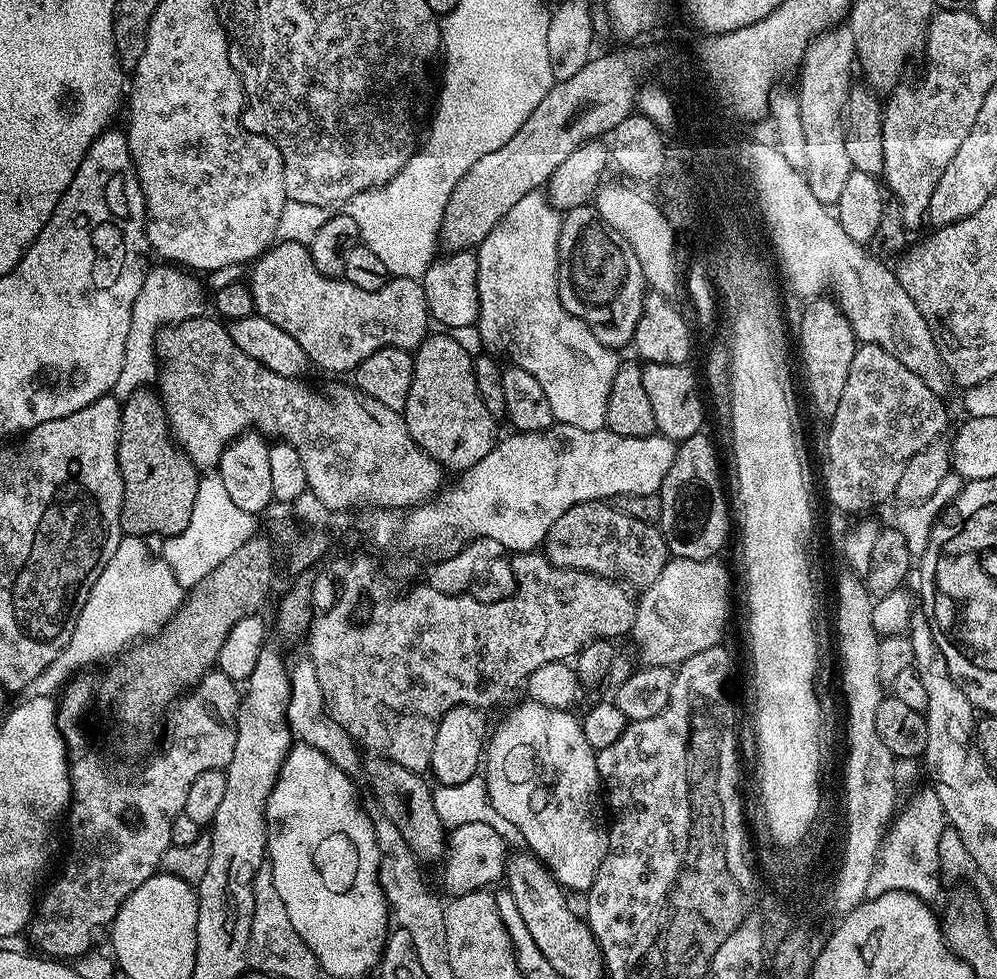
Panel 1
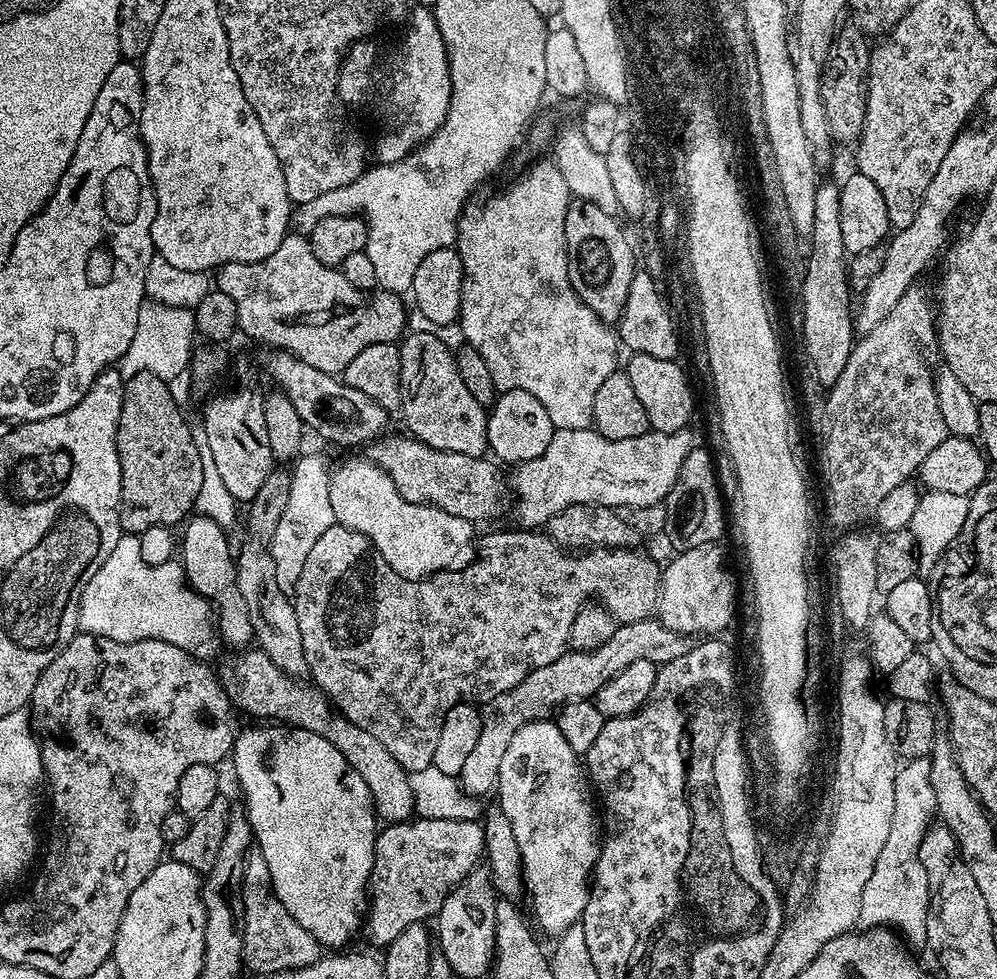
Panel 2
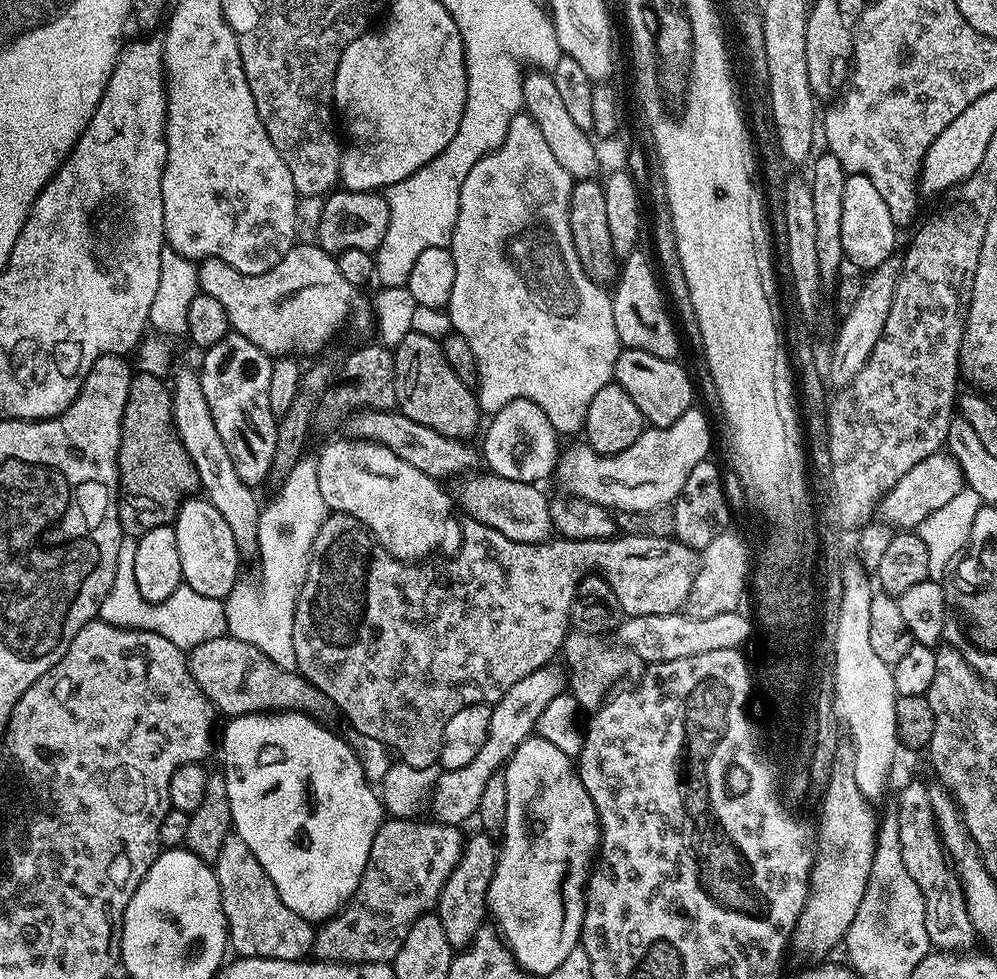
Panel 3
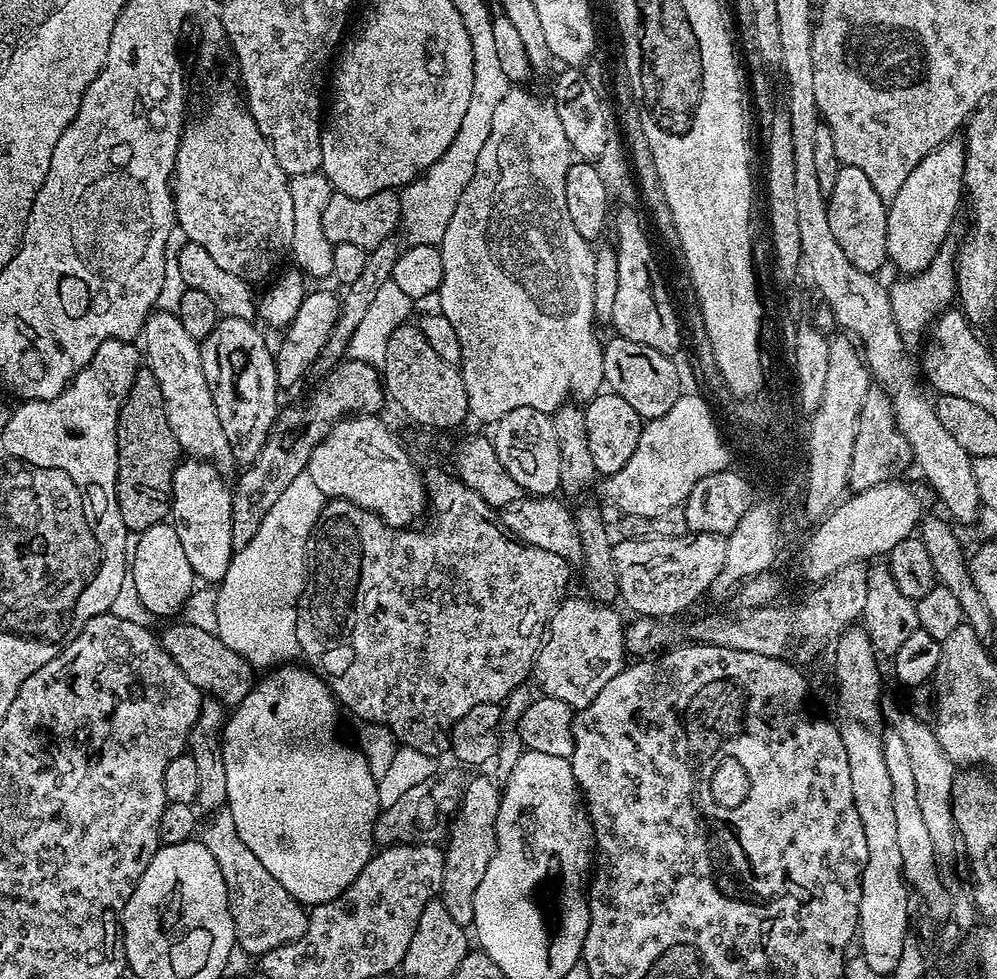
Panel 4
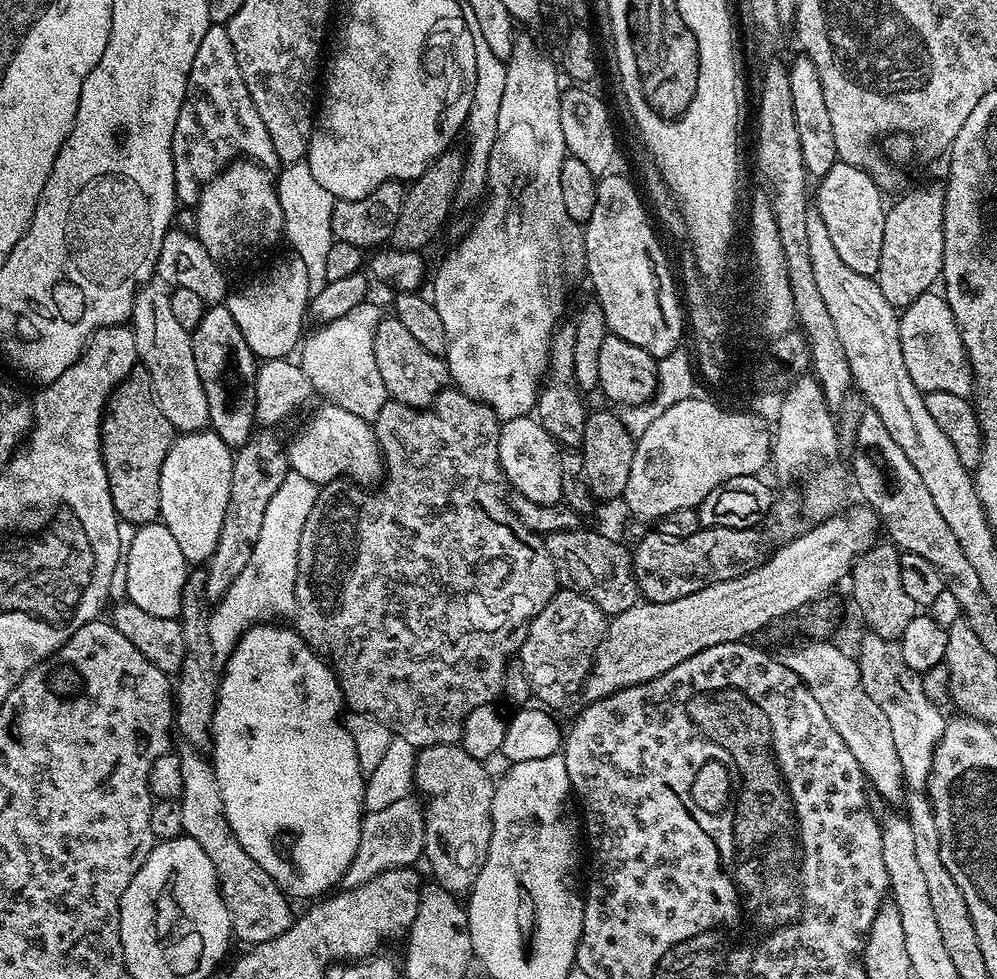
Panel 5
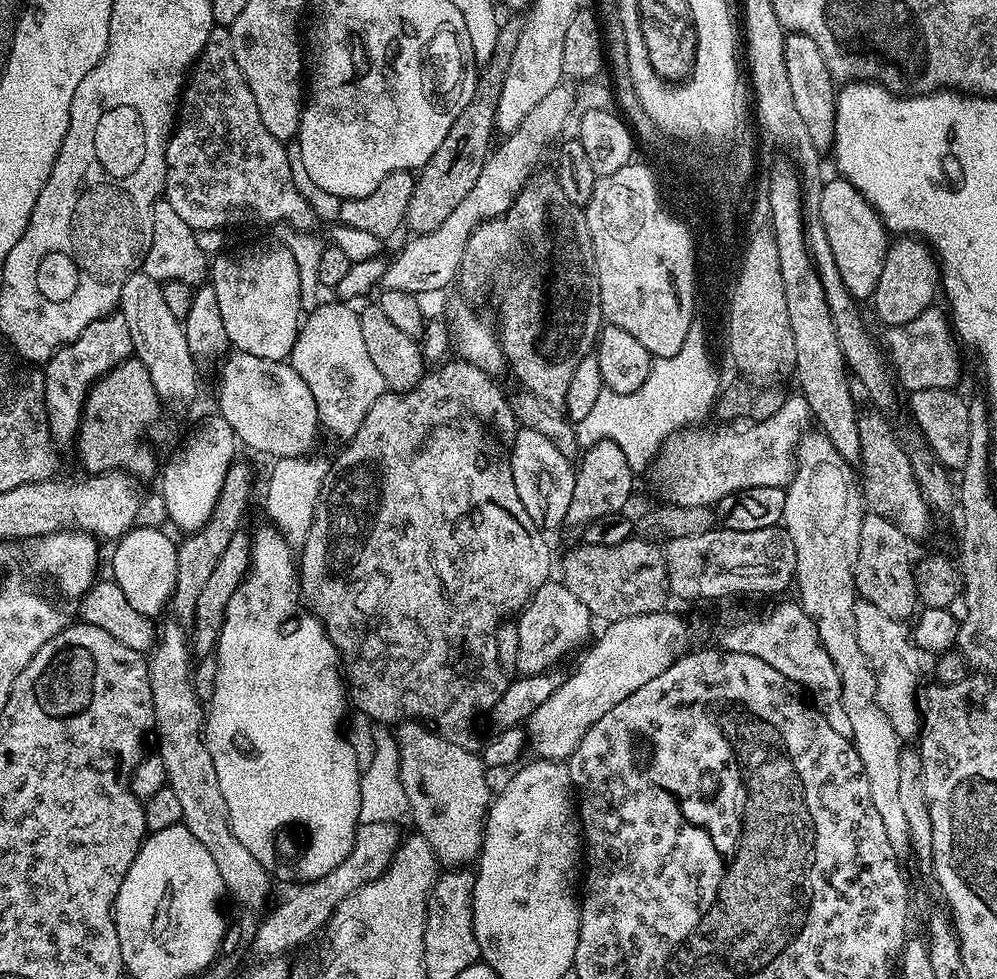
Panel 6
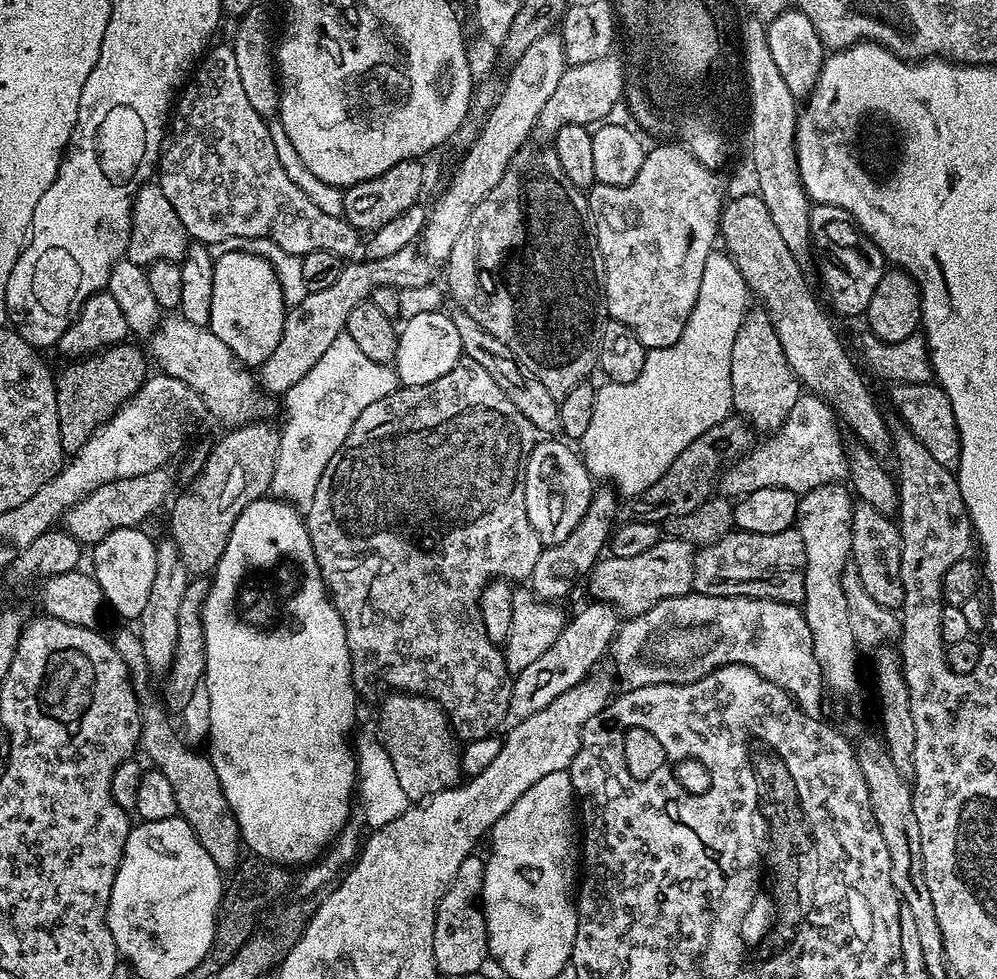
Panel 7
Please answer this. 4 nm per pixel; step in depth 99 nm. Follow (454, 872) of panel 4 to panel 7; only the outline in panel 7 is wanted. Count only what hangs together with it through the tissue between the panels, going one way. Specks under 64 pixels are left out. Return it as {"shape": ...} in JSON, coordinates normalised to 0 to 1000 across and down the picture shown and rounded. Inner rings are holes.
{"shape":[[[393,707],[386,711],[389,712],[381,719],[379,747],[409,818],[420,819],[444,805],[457,804],[463,793],[463,764],[440,717],[432,711],[419,711],[415,707]]]}

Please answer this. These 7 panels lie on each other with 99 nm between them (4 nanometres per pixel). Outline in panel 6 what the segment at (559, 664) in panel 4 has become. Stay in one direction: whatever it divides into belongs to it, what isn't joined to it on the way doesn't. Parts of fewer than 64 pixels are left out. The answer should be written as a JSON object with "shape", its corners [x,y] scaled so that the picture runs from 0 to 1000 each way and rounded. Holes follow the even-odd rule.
{"shape":[[[551,594],[544,598],[539,605],[535,605],[534,612],[526,618],[520,629],[521,689],[535,691],[557,683],[561,679],[558,677],[565,670],[572,669],[577,662],[585,663],[591,657],[595,649],[594,637],[596,638],[594,625],[588,623],[588,619],[584,619],[582,612],[567,597]]]}

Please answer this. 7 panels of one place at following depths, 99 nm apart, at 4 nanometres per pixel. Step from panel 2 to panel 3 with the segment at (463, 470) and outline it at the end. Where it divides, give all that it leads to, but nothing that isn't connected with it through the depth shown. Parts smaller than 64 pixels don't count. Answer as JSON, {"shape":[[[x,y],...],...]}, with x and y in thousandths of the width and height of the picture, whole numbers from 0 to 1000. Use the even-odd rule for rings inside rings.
{"shape":[[[488,480],[458,489],[456,494],[455,511],[460,518],[461,515],[465,518],[466,528],[499,541],[499,545],[508,545],[508,550],[516,554],[545,556],[546,553],[555,551],[552,511],[549,506],[546,508],[545,497],[516,492],[516,488],[504,488]]]}

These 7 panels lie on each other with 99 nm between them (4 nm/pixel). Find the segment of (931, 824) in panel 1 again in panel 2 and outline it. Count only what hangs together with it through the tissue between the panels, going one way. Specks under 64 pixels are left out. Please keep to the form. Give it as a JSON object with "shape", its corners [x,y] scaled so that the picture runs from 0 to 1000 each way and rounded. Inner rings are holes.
{"shape":[[[932,773],[908,777],[901,782],[897,799],[897,830],[893,839],[891,857],[887,860],[877,888],[865,912],[865,924],[860,945],[867,950],[880,947],[894,947],[902,950],[906,957],[917,964],[926,965],[929,962],[929,934],[932,927],[932,897],[929,896],[929,887],[924,878],[924,860],[931,849],[939,829],[939,816],[937,815],[936,801],[933,799]]]}

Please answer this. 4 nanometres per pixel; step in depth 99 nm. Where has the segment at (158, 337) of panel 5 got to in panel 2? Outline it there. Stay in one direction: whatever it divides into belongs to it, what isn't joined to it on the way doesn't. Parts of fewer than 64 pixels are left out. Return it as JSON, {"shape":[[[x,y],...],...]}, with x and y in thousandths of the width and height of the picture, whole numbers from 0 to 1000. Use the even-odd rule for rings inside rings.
{"shape":[[[261,560],[240,561],[237,573],[237,598],[251,627],[253,649],[261,665],[273,673],[288,691],[305,693],[310,689],[309,676],[303,660],[303,644],[299,644],[296,616],[281,602],[282,589],[277,586],[277,575],[272,563]]]}

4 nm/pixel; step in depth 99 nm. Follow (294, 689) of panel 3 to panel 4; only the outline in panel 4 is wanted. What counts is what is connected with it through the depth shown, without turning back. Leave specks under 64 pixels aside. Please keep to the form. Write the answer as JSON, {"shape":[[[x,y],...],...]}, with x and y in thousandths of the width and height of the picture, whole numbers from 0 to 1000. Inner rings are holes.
{"shape":[[[186,635],[173,637],[163,648],[160,648],[161,660],[170,672],[195,697],[202,708],[208,709],[214,715],[220,715],[226,721],[236,721],[247,713],[247,709],[255,702],[254,679],[244,674],[239,668],[227,661],[216,646],[201,644]]]}

